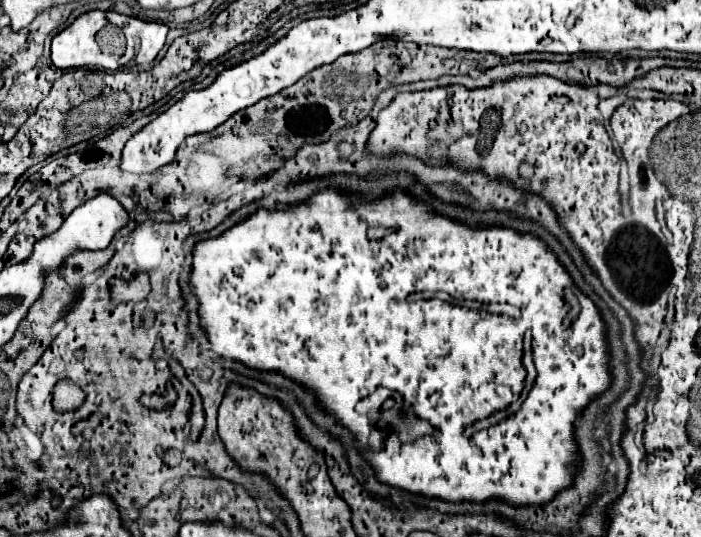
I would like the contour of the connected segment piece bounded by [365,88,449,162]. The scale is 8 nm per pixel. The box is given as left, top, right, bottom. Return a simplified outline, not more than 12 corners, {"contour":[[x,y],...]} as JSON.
{"contour":[[449,88],[397,94],[365,144],[429,162],[427,130]]}

